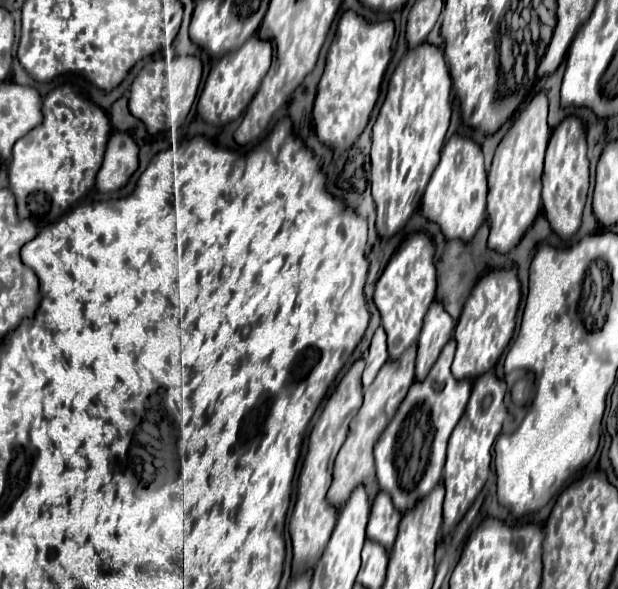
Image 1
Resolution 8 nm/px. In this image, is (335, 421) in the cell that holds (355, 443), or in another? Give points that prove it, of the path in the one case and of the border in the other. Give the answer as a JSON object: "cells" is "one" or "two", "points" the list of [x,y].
{"cells":"two","points":[[339,509],[328,502],[327,493],[333,482],[335,459],[349,434],[349,423],[351,423],[351,419],[358,415],[362,407],[364,388]]}

